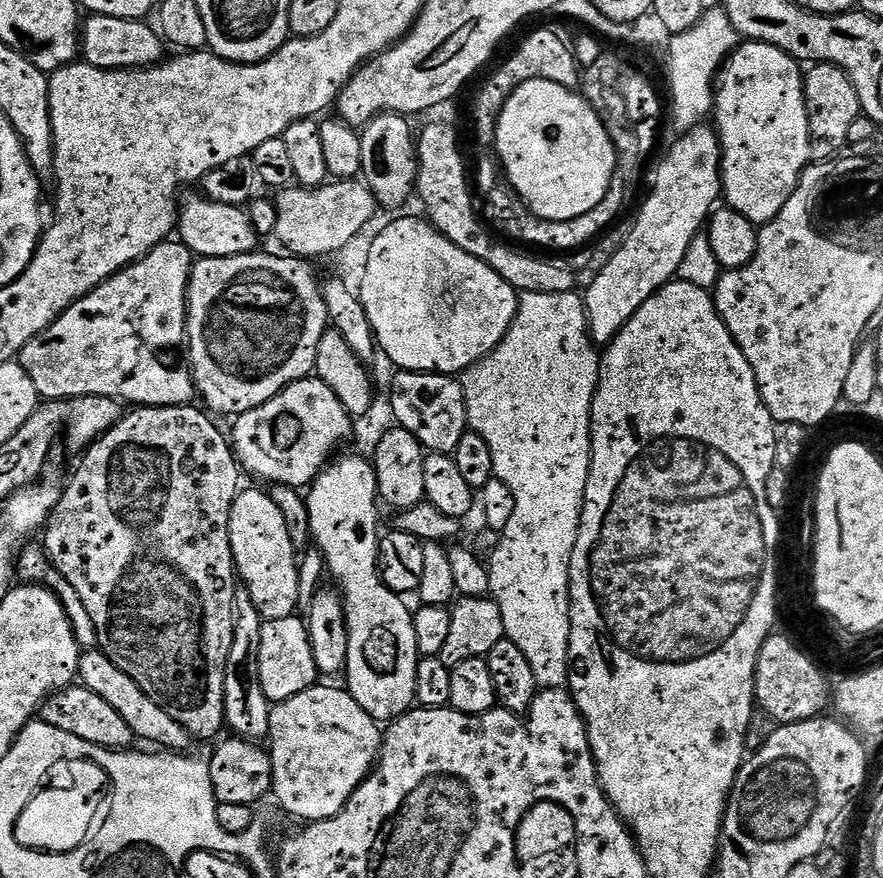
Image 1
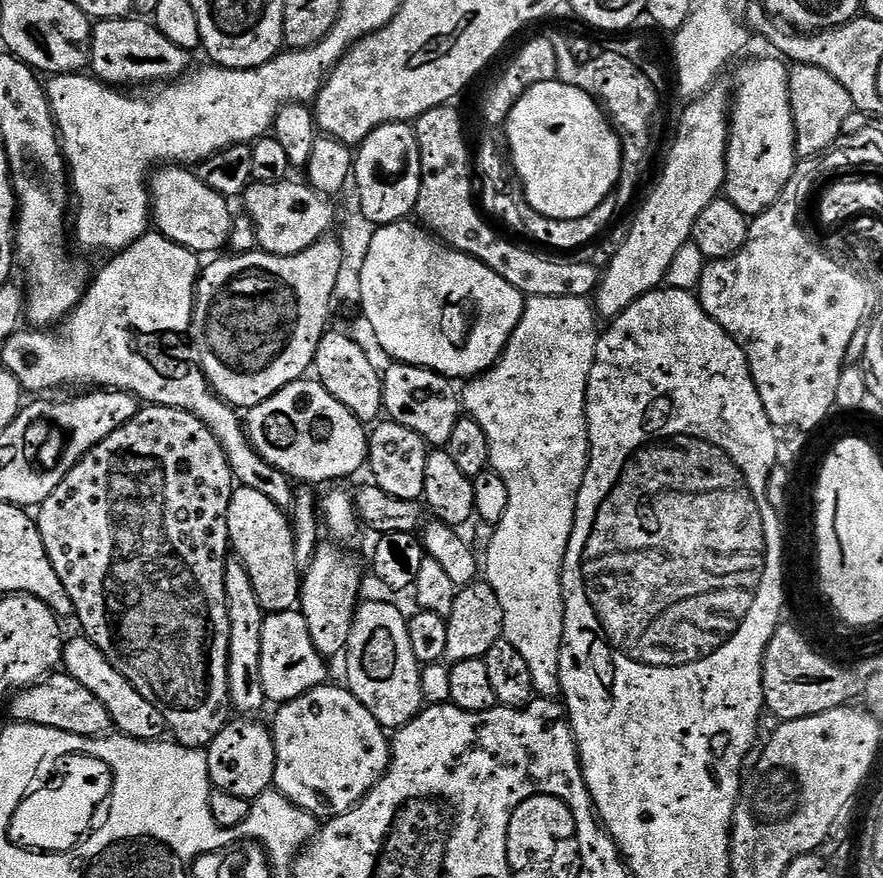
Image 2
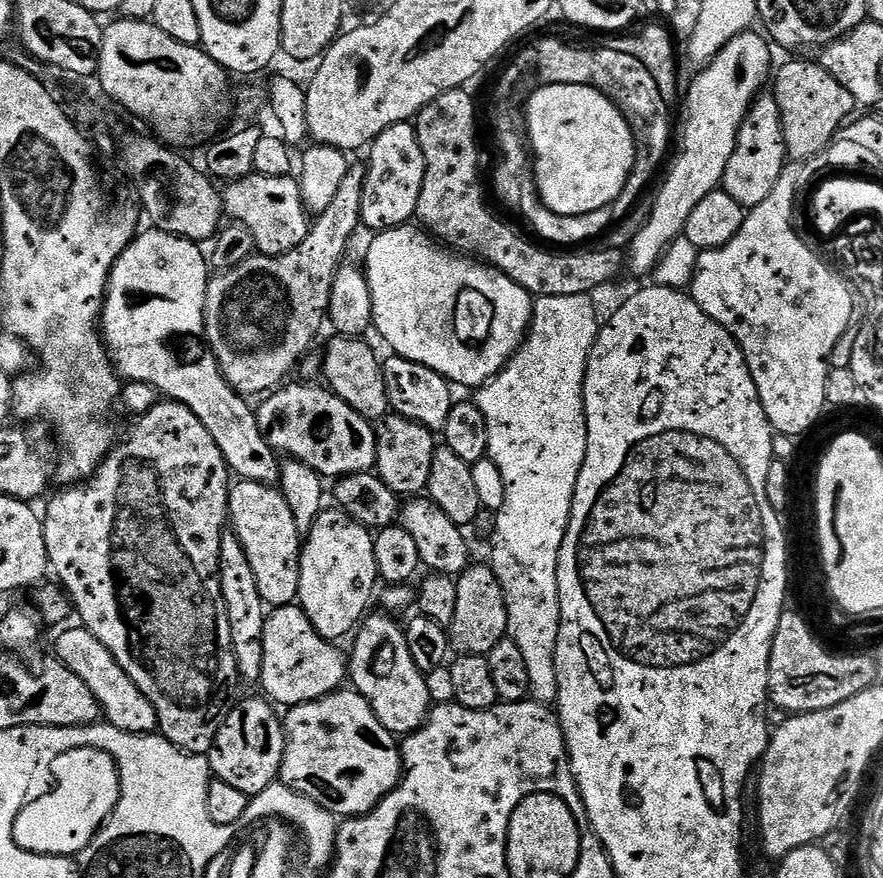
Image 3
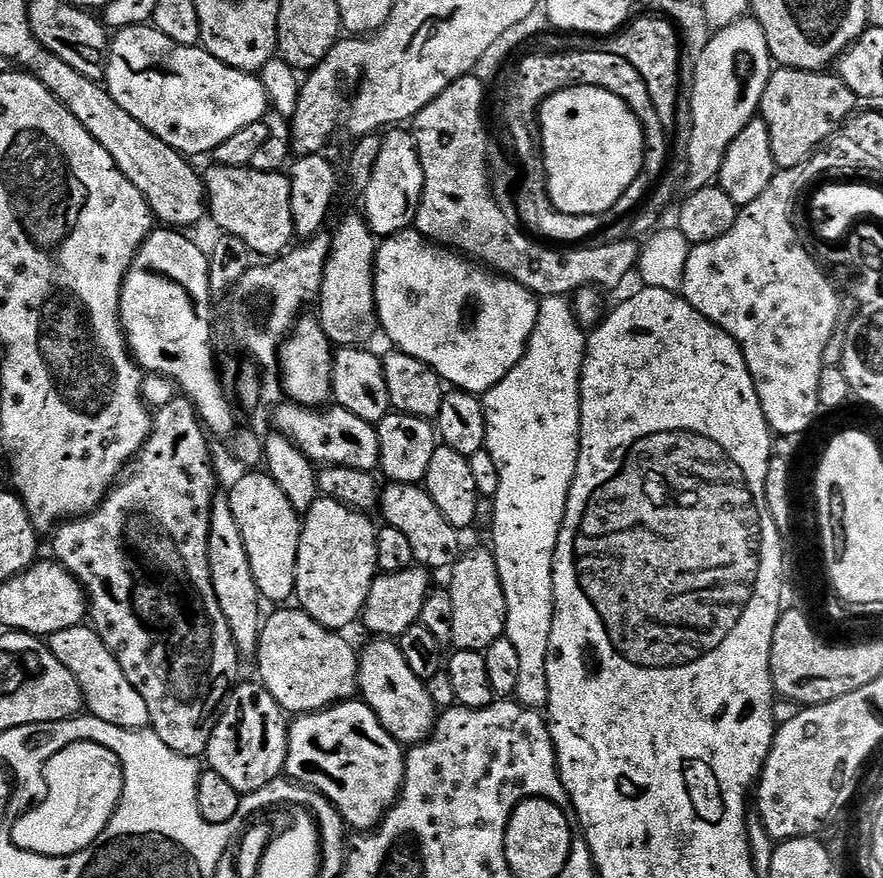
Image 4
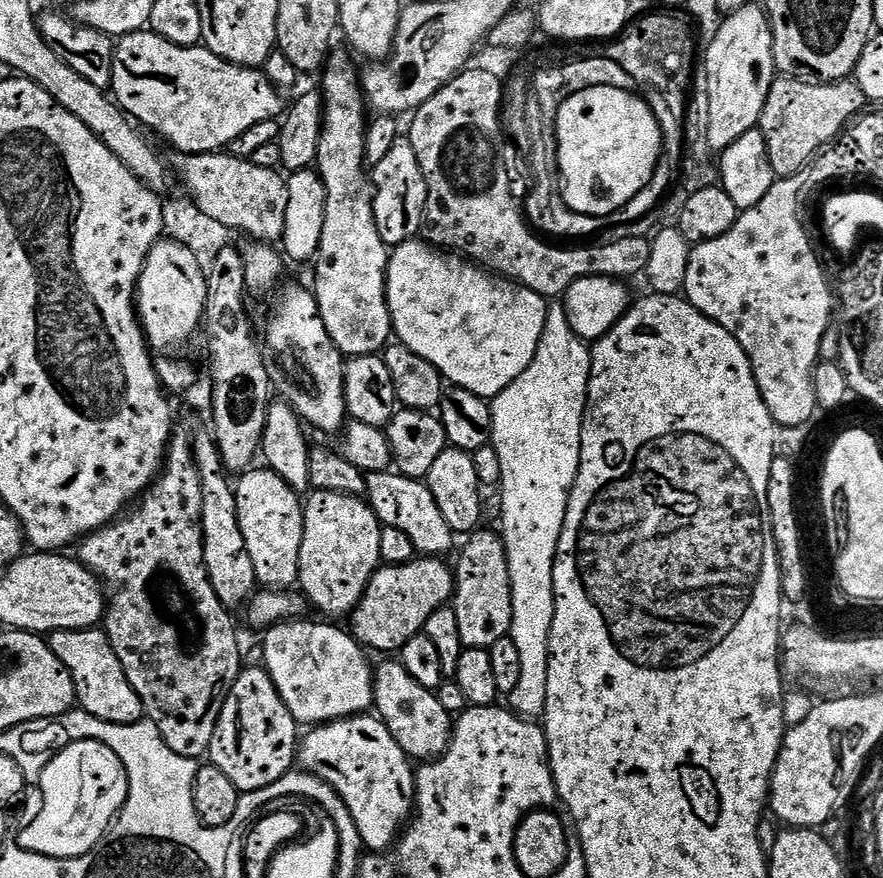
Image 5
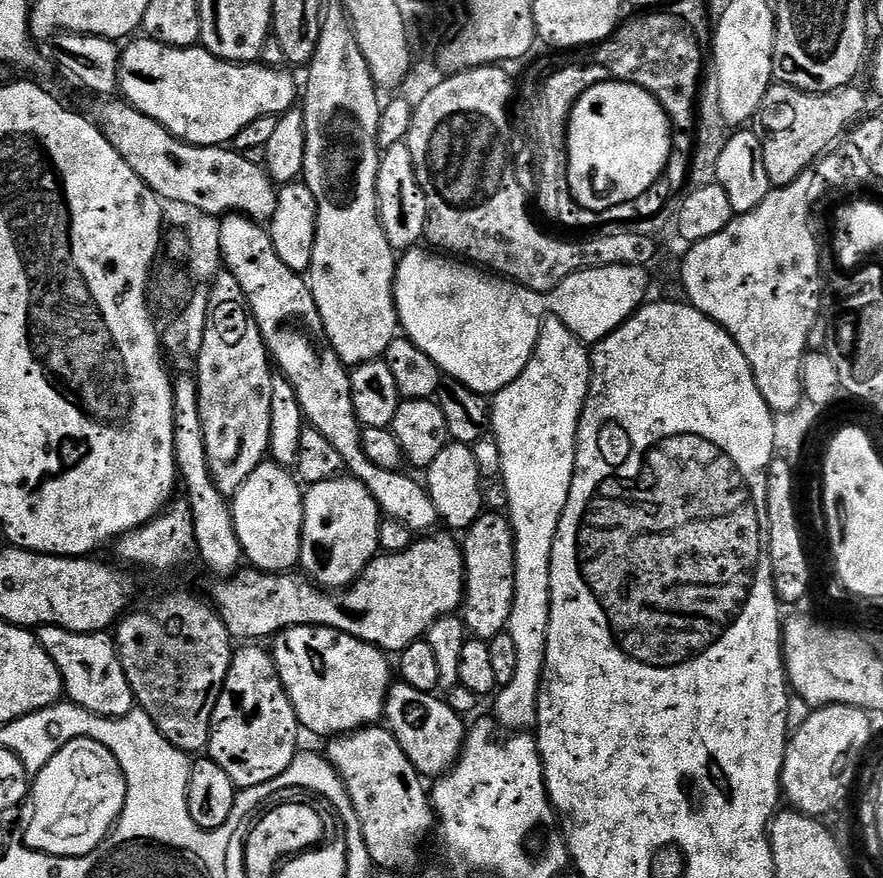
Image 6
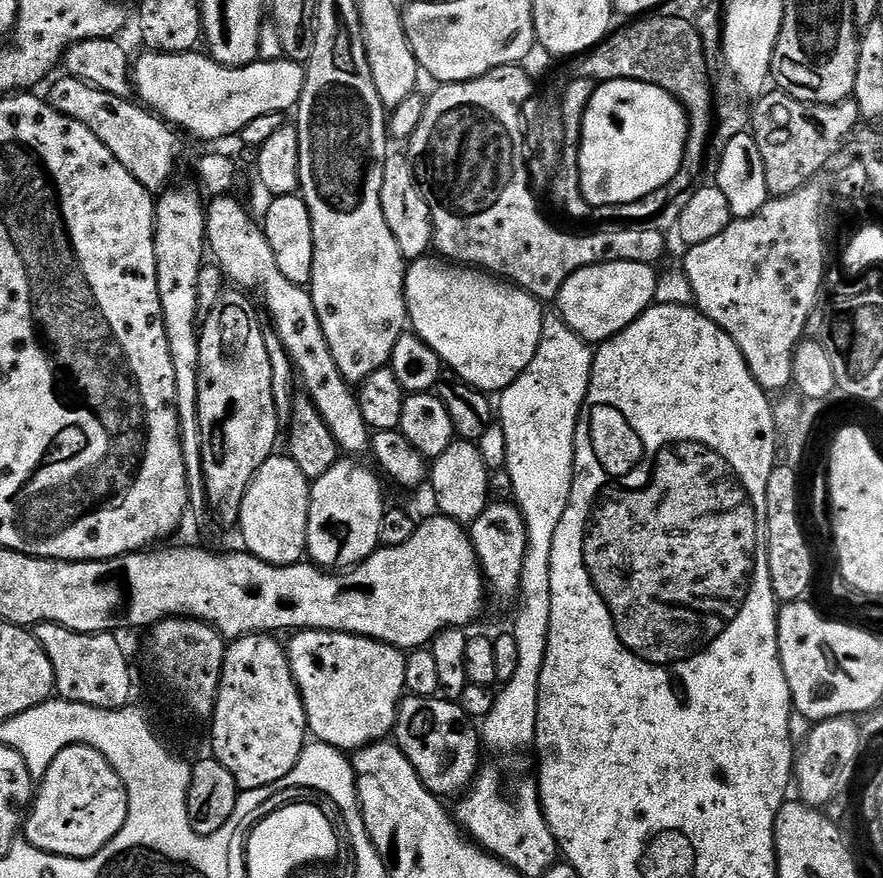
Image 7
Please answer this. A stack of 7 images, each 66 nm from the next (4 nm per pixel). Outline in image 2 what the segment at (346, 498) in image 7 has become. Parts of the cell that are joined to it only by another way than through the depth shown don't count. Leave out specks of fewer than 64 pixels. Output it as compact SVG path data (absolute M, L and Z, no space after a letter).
M321 543L310 557L308 568L302 576L299 611L304 613L308 633L320 655L331 658L345 651L352 633L352 619L361 603L360 587L364 584L364 572L352 552L343 552L341 545Z

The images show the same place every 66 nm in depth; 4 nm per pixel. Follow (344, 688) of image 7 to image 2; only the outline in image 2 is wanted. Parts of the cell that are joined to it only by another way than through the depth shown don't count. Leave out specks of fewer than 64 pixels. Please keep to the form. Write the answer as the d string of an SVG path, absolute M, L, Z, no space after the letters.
M299 610L290 612L270 612L264 617L262 626L262 686L264 695L269 701L287 702L306 694L312 688L321 687L328 676L328 668L325 657L320 655L319 650L308 633L308 623L304 613Z

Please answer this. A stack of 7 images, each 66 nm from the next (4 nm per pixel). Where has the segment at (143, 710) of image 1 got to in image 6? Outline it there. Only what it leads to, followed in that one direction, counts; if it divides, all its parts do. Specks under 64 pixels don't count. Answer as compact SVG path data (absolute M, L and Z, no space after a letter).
M46 624L39 629L38 639L46 654L50 654L54 666L58 666L64 683L64 696L71 703L95 716L124 716L133 711L132 687L122 670L116 641L107 631L71 632Z

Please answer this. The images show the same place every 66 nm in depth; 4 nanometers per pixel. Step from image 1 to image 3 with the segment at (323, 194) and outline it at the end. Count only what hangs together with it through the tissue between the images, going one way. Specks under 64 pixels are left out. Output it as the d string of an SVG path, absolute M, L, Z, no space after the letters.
M255 174L233 180L222 192L222 212L229 221L244 225L262 256L284 256L306 238L310 227L310 213L304 207L300 181L292 176L266 178Z

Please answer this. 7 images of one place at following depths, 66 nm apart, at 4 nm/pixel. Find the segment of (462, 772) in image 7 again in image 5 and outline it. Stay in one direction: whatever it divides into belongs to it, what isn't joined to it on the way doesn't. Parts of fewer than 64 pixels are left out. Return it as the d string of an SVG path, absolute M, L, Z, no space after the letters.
M395 659L385 660L388 660L385 664L377 663L374 668L374 708L379 719L390 730L394 742L398 742L413 761L427 762L440 756L448 748L448 739L452 737L453 717L442 710L433 689L418 686L404 665Z

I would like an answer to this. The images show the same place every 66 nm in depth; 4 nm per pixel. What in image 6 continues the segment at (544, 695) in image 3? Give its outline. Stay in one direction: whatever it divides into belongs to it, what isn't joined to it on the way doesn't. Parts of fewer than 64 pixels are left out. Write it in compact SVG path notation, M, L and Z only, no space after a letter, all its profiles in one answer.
M545 315L538 342L526 370L510 382L501 392L491 397L492 423L491 435L498 442L498 454L502 454L500 476L506 486L508 506L506 515L512 523L512 533L516 539L514 558L514 606L510 610L507 632L514 638L518 650L518 671L509 684L503 685L495 693L496 713L494 719L501 729L524 734L536 728L538 714L538 694L540 679L544 673L546 658L546 638L550 626L550 606L552 605L552 587L550 586L550 562L552 547L558 530L558 522L566 510L570 498L572 478L576 475L576 435L580 429L580 415L584 412L584 403L588 400L588 383L592 380L592 362L586 344L575 336L558 317Z

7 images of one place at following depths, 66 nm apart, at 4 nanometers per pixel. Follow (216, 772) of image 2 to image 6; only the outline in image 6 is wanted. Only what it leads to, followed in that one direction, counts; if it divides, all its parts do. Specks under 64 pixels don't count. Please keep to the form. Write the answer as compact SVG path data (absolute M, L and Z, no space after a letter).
M240 646L233 651L232 665L218 698L212 719L207 755L243 790L278 778L292 765L301 747L302 729L288 692L276 674L276 662L264 646Z

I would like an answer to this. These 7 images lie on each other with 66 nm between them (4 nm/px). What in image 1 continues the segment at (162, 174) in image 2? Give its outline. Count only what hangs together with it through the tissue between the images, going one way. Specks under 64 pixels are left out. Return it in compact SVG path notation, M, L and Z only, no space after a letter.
M188 190L178 200L178 236L196 258L226 258L245 256L261 247L262 237L252 228L243 207L235 208L214 202L196 190Z

